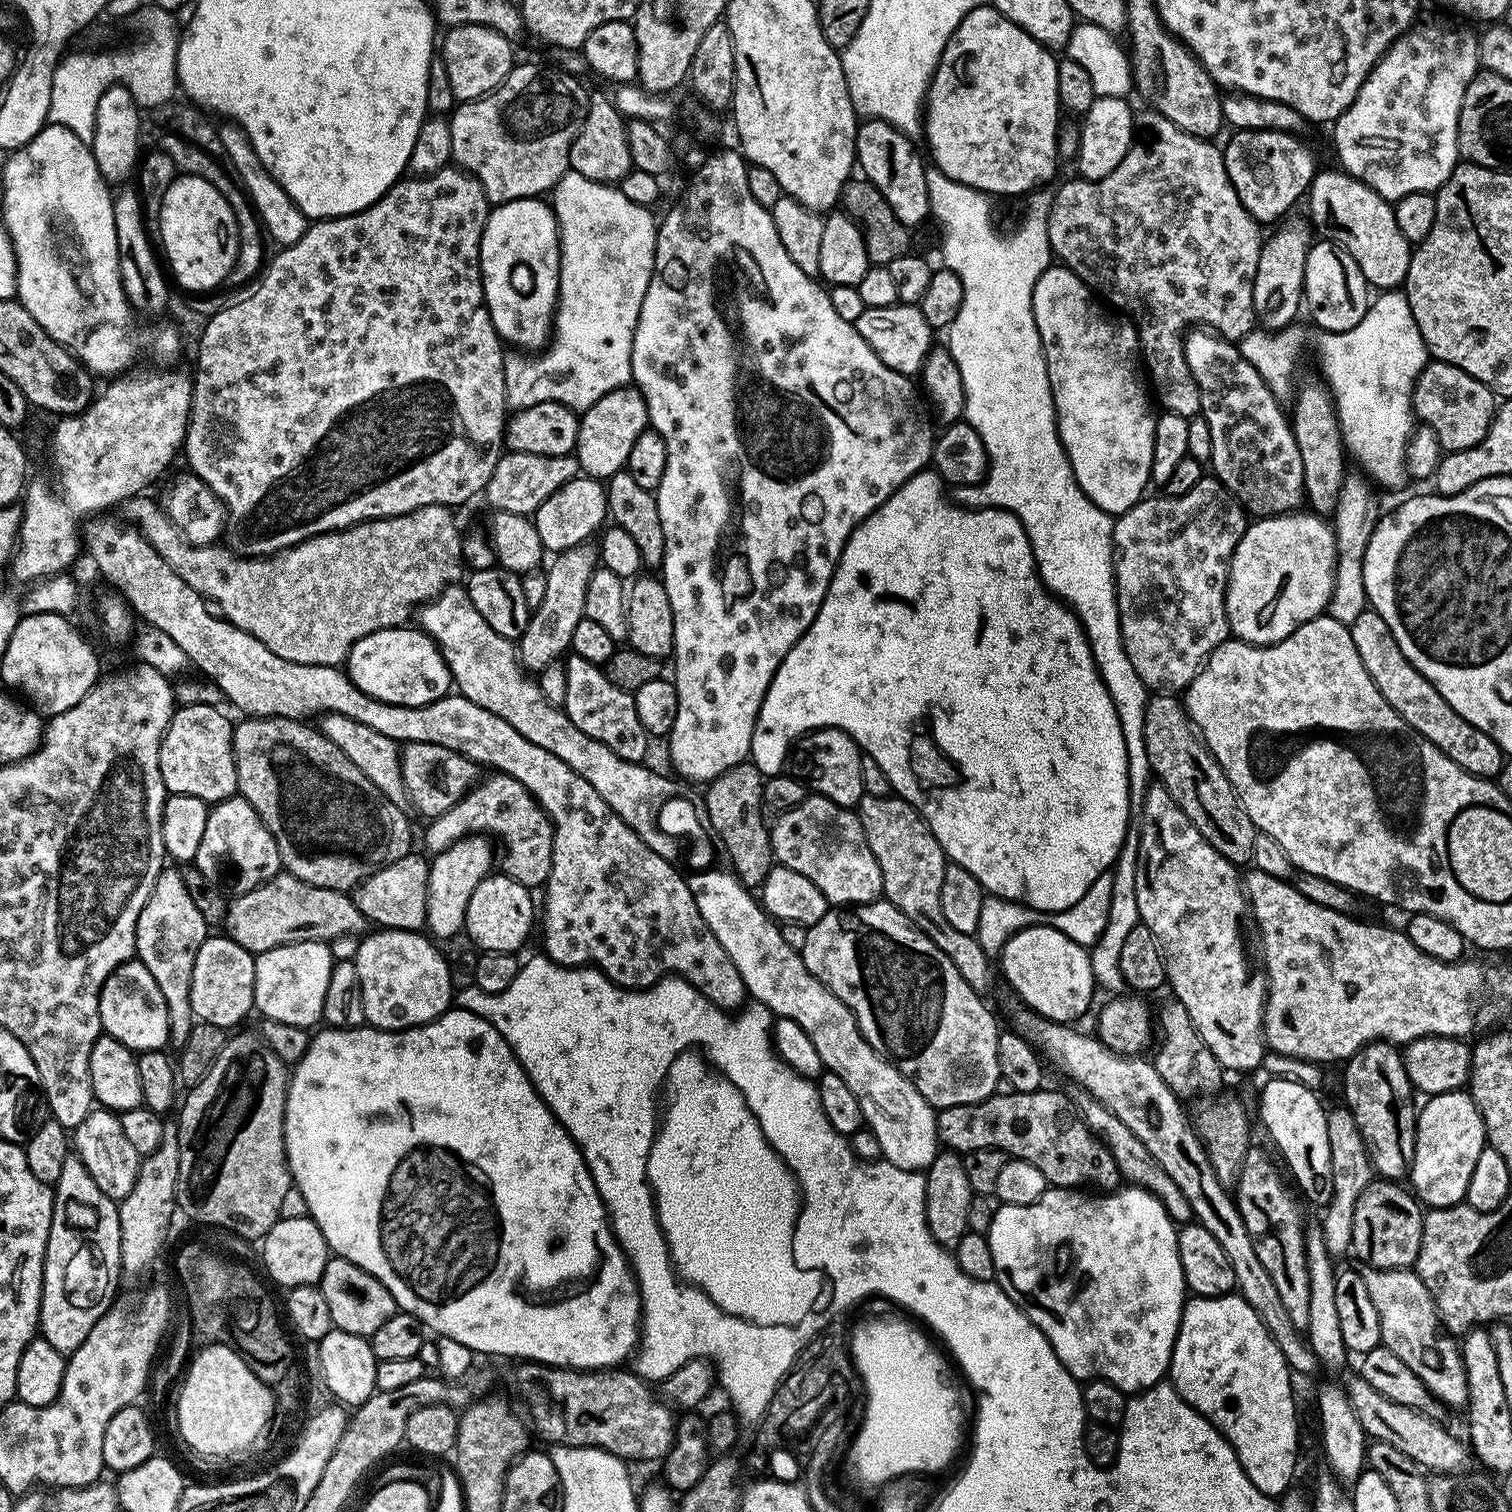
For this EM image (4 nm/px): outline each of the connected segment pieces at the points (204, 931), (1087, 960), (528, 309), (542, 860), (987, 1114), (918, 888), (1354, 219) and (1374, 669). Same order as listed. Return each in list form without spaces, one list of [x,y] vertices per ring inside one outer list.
[[[165,866],[154,882],[154,890],[150,890],[150,898],[146,898],[146,906],[142,906],[142,914],[138,914],[135,959],[144,964],[146,970],[150,970],[154,982],[158,982],[158,990],[162,990],[162,998],[166,998],[168,1038],[173,1045],[176,1043],[176,1046],[183,1046],[192,1033],[194,1017],[190,1006],[190,974],[194,970],[196,951],[209,935],[210,925],[202,918],[202,914],[198,914],[194,902],[190,899],[190,893],[186,890],[186,882],[182,882],[180,868]]]
[[[1051,923],[1034,924],[1030,928],[1024,928],[1018,934],[1006,942],[1006,946],[999,954],[998,968],[1004,971],[1008,984],[1025,1000],[1027,1007],[1043,1016],[1046,1020],[1057,1020],[1059,1024],[1072,1024],[1079,1016],[1088,1012],[1092,1004],[1092,991],[1097,991],[1098,985],[1092,973],[1092,957],[1089,949],[1084,948],[1078,942],[1066,938]]]
[[[529,198],[526,200],[511,200],[510,202],[506,202],[505,204],[497,204],[495,207],[491,209],[488,213],[488,221],[486,222],[486,226],[484,227],[484,233],[482,234],[482,242],[480,243],[480,277],[482,278],[482,282],[484,283],[484,301],[486,302],[486,306],[488,307],[488,313],[490,314],[490,318],[494,322],[494,330],[497,334],[500,335],[501,341],[505,345],[511,346],[511,344],[517,344],[517,349],[520,350],[540,350],[547,345],[550,337],[554,332],[554,321],[556,319],[556,302],[559,298],[559,268],[560,268],[560,228],[556,222],[556,213],[553,212],[553,205],[551,203],[546,202],[543,204],[543,199],[540,198]]]
[[[505,772],[488,774],[472,785],[469,792],[450,810],[435,817],[424,832],[424,844],[429,853],[435,854],[446,850],[463,836],[483,834],[495,838],[504,847],[504,857],[499,857],[498,864],[503,875],[529,890],[539,889],[547,884],[552,865],[552,821],[542,811],[540,804],[514,778]]]
[[[1048,1091],[1012,1092],[1001,1096],[993,1094],[977,1104],[939,1109],[936,1114],[936,1129],[940,1135],[940,1143],[945,1149],[961,1154],[979,1148],[997,1148],[1011,1159],[1030,1162],[1030,1166],[1037,1168],[1048,1179],[1049,1185],[1058,1188],[1115,1189],[1121,1183],[1122,1177],[1108,1146],[1086,1127],[1075,1103],[1069,1097],[1067,1100],[1060,1092]]]
[[[893,794],[890,796],[864,795],[858,805],[858,815],[866,842],[878,862],[878,870],[882,874],[883,899],[889,900],[942,954],[954,962],[954,967],[970,987],[981,994],[988,994],[992,988],[993,961],[982,950],[971,932],[954,930],[950,922],[946,922],[946,914],[942,914],[942,874],[946,857],[942,846],[934,838],[926,823],[915,808],[911,808],[905,800]]]
[[[1343,170],[1336,172],[1317,171],[1312,184],[1306,193],[1310,223],[1317,233],[1333,244],[1340,244],[1358,262],[1358,270],[1362,270],[1365,280],[1376,290],[1396,290],[1403,285],[1406,270],[1410,266],[1412,248],[1406,238],[1402,238],[1402,230],[1398,230],[1398,222],[1392,213],[1393,205],[1383,200],[1370,186],[1356,180]]]
[[[1365,610],[1362,614],[1358,614],[1358,618],[1354,618],[1350,627],[1354,646],[1358,650],[1358,658],[1362,658],[1362,666],[1366,666],[1370,678],[1374,678],[1374,686],[1378,686],[1382,698],[1386,698],[1386,702],[1394,706],[1397,714],[1411,728],[1418,730],[1422,738],[1438,746],[1438,750],[1442,750],[1446,758],[1462,766],[1462,770],[1485,778],[1499,777],[1506,763],[1506,753],[1494,742],[1494,738],[1490,738],[1485,732],[1466,722],[1466,718],[1462,718],[1462,714],[1458,714],[1458,710],[1454,710],[1454,706],[1450,706],[1450,702],[1446,702],[1446,698],[1438,694],[1435,686],[1411,664],[1406,654],[1402,654],[1382,614]]]

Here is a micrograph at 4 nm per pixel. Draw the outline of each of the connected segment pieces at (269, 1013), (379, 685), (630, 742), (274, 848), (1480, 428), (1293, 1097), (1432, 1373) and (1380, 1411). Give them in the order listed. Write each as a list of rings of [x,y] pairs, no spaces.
[[[311,940],[310,942],[298,942],[278,946],[269,952],[262,952],[256,956],[256,981],[254,982],[255,1011],[261,1017],[278,1022],[290,1022],[290,1026],[311,1029],[312,1024],[319,1025],[324,1015],[324,1003],[326,1002],[326,986],[330,986],[330,974],[332,973],[332,949],[325,941]]]
[[[416,626],[387,628],[366,634],[366,638],[350,650],[346,671],[362,694],[398,706],[422,706],[441,700],[449,695],[454,684],[452,672],[436,641]]]
[[[569,655],[563,666],[566,670],[566,702],[562,709],[573,725],[591,739],[608,746],[618,758],[634,764],[641,763],[648,752],[650,737],[642,722],[638,722],[635,695],[614,686],[603,667],[586,662],[586,658]]]
[[[239,794],[209,807],[206,831],[202,834],[194,863],[198,870],[202,870],[202,874],[206,874],[211,884],[233,897],[268,883],[282,872],[278,846],[270,830],[266,830],[250,802],[246,802]]]
[[[1432,360],[1424,365],[1412,391],[1415,419],[1434,430],[1444,452],[1470,450],[1470,446],[1478,446],[1490,430],[1497,407],[1495,392],[1478,382],[1478,378],[1466,374],[1466,370],[1458,370],[1458,366],[1450,366],[1441,360]]]
[[[1268,1078],[1265,1081],[1260,1092],[1260,1120],[1280,1151],[1279,1159],[1286,1168],[1288,1163],[1287,1171],[1290,1176],[1292,1171],[1291,1179],[1294,1184],[1296,1179],[1295,1187],[1305,1201],[1327,1206],[1332,1197],[1330,1137],[1326,1135],[1328,1112],[1320,1105],[1317,1093],[1297,1080]]]
[[[1364,1266],[1359,1273],[1362,1282],[1366,1282],[1374,1310],[1378,1310],[1381,1345],[1396,1354],[1441,1404],[1449,1409],[1463,1409],[1468,1402],[1468,1387],[1460,1344],[1442,1327],[1434,1298],[1430,1290],[1426,1290],[1422,1278],[1407,1268],[1382,1270]]]
[[[1359,1374],[1353,1375],[1353,1380],[1346,1384],[1346,1391],[1354,1414],[1358,1414],[1358,1422],[1362,1422],[1365,1433],[1373,1441],[1394,1446],[1394,1450],[1402,1450],[1406,1458],[1414,1458],[1416,1464],[1436,1474],[1456,1474],[1467,1466],[1468,1456],[1470,1460],[1469,1447],[1450,1434],[1439,1421],[1424,1416],[1418,1409],[1399,1405],[1383,1397]]]

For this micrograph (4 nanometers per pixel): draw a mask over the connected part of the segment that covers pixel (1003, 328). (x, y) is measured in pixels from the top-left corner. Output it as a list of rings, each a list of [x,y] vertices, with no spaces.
[[[937,175],[934,180],[934,186],[929,187],[928,193],[930,194],[930,206],[932,207],[931,215],[936,216],[936,220],[940,223],[940,232],[944,237],[940,240],[940,252],[944,255],[942,260],[943,267],[949,268],[954,274],[958,274],[958,278],[962,278],[962,306],[958,310],[958,314],[954,318],[954,322],[946,329],[946,347],[948,352],[954,358],[954,362],[958,366],[958,374],[962,378],[962,390],[964,391],[964,414],[963,419],[968,422],[970,427],[977,431],[978,437],[981,438],[982,444],[985,447],[986,454],[988,455],[988,473],[980,484],[970,485],[968,487],[957,487],[954,492],[955,499],[961,505],[969,508],[1001,508],[1007,512],[1012,512],[1020,519],[1022,526],[1028,535],[1028,541],[1032,547],[1032,553],[1036,559],[1036,571],[1039,572],[1041,580],[1043,580],[1049,592],[1053,596],[1064,601],[1069,608],[1075,612],[1076,617],[1080,620],[1081,626],[1084,628],[1084,633],[1088,639],[1088,645],[1092,651],[1092,657],[1096,663],[1097,670],[1100,671],[1102,682],[1106,686],[1106,690],[1110,694],[1110,698],[1114,702],[1114,710],[1118,710],[1118,722],[1122,726],[1122,738],[1126,742],[1126,762],[1128,763],[1128,807],[1133,817],[1139,818],[1142,814],[1142,806],[1146,798],[1146,790],[1148,785],[1153,783],[1154,777],[1152,775],[1152,767],[1146,758],[1146,738],[1144,737],[1144,727],[1146,726],[1146,706],[1148,705],[1148,697],[1150,689],[1142,682],[1142,678],[1138,678],[1138,673],[1135,672],[1133,664],[1130,663],[1130,658],[1126,658],[1126,650],[1122,646],[1122,630],[1120,629],[1120,619],[1118,618],[1118,602],[1116,601],[1116,570],[1114,567],[1114,553],[1112,550],[1112,526],[1114,523],[1113,517],[1104,512],[1098,506],[1094,506],[1094,502],[1090,502],[1090,498],[1086,498],[1086,494],[1082,490],[1082,486],[1078,486],[1078,482],[1074,478],[1074,470],[1068,461],[1066,450],[1060,441],[1060,433],[1056,431],[1056,407],[1052,401],[1052,391],[1050,390],[1050,378],[1048,377],[1048,367],[1046,366],[1046,358],[1044,357],[1044,347],[1040,341],[1038,334],[1038,326],[1034,322],[1034,310],[1032,309],[1032,295],[1034,294],[1034,286],[1038,282],[1038,278],[1044,273],[1047,268],[1053,263],[1054,257],[1052,255],[1052,247],[1050,246],[1050,238],[1048,237],[1048,215],[1052,209],[1052,196],[1049,193],[1044,193],[1044,190],[1036,190],[1027,197],[1028,209],[1024,212],[1024,217],[1020,220],[1020,225],[1017,226],[1013,232],[999,232],[996,229],[996,224],[992,221],[992,204],[993,201],[989,199],[985,193],[979,192],[977,188],[966,186],[962,182],[954,182],[954,178],[946,178],[945,176]]]

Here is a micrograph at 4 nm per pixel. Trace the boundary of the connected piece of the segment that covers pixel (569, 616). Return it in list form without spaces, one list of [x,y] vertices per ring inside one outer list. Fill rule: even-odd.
[[[585,542],[557,552],[551,559],[552,565],[545,571],[546,594],[542,604],[529,615],[526,630],[518,641],[520,663],[532,674],[538,674],[550,666],[550,662],[560,660],[571,649],[574,630],[578,622],[586,619],[586,586],[590,586],[590,578],[598,567],[598,548],[595,543]]]

